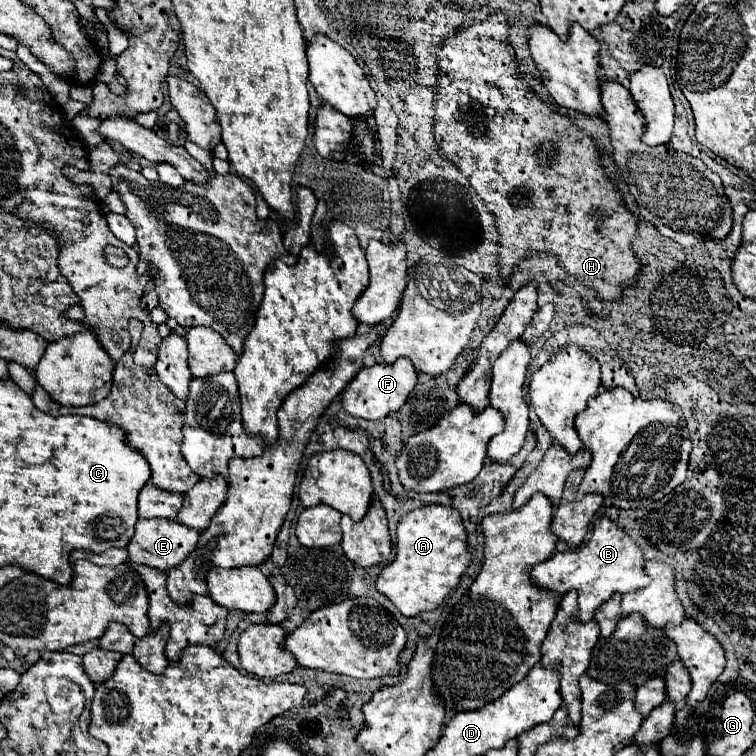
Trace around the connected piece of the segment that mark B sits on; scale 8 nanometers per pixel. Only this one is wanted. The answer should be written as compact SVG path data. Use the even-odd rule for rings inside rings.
M607 516L595 520L593 536L589 542L581 544L577 550L565 550L555 552L549 560L533 566L533 582L541 588L553 590L557 594L565 594L569 590L579 590L579 610L581 620L589 622L595 614L595 610L607 602L615 592L633 592L639 588L649 586L651 578L645 574L645 560L643 550L631 540L631 536L615 522L611 522Z

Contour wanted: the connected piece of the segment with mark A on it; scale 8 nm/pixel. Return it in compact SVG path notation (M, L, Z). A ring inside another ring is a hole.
M429 504L405 514L405 518L399 522L397 556L389 566L381 570L377 578L377 590L385 594L401 610L403 616L415 616L425 610L435 610L447 598L447 594L459 584L459 578L465 574L469 564L471 564L471 554L467 548L467 532L459 510L443 504Z

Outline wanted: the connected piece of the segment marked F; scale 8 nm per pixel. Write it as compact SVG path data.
M399 358L395 364L375 364L369 368L361 368L343 392L343 408L347 414L357 418L381 420L387 414L397 412L405 404L415 384L417 384L417 370L409 358Z

